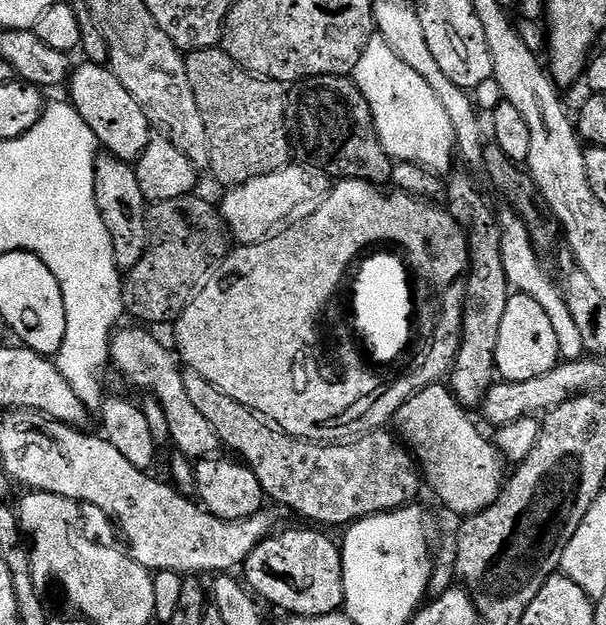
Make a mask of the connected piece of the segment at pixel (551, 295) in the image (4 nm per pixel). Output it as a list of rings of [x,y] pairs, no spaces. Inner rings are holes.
[[[513,207],[505,208],[499,208],[497,214],[500,227],[500,251],[504,259],[504,275],[508,279],[510,288],[513,292],[528,295],[536,299],[536,303],[540,303],[544,315],[548,315],[548,319],[552,322],[552,331],[556,331],[559,358],[562,361],[579,361],[586,353],[584,339],[580,339],[580,331],[572,319],[572,311],[568,311],[568,303],[559,282],[555,278],[553,281],[549,271],[542,266],[543,254],[530,237],[530,228],[522,214]]]

